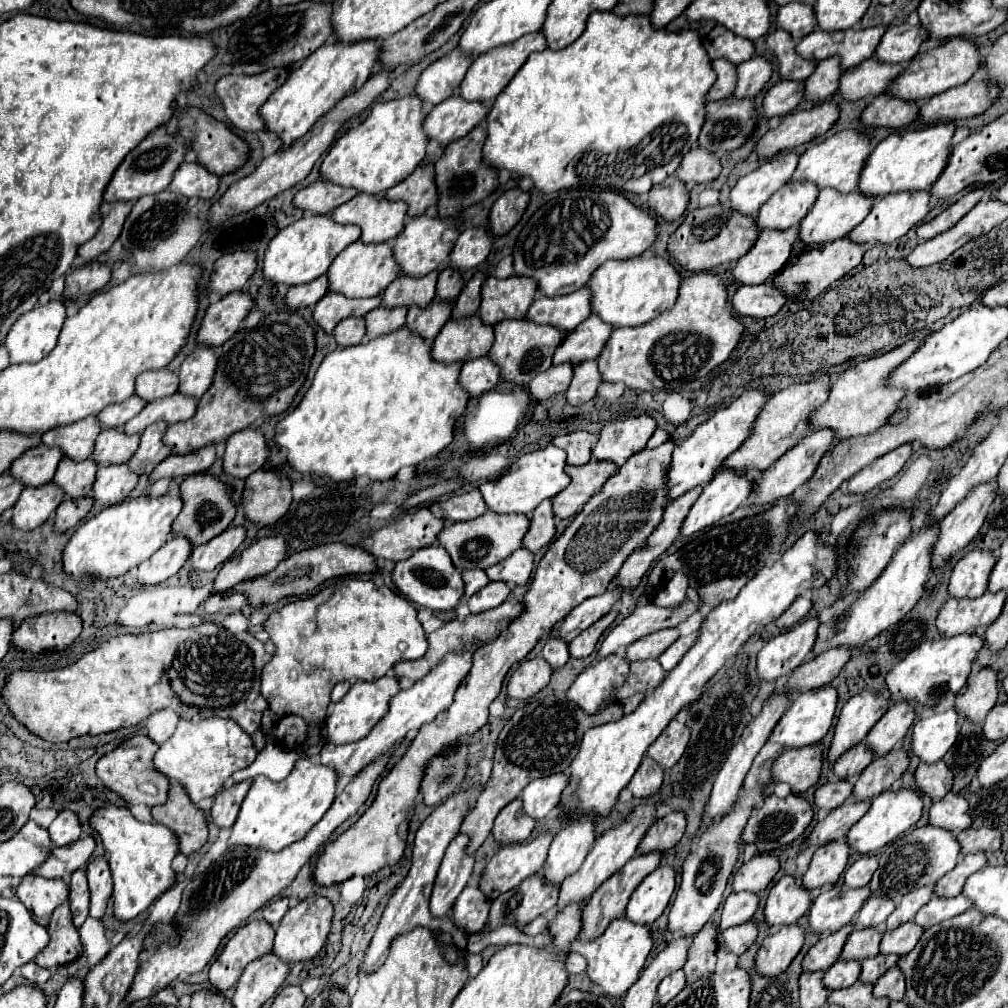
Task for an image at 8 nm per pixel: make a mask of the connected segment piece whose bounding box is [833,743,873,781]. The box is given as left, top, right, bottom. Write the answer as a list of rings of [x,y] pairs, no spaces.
[[[859,743],[853,749],[849,749],[847,753],[843,753],[843,757],[837,759],[833,771],[835,771],[837,779],[847,781],[847,779],[859,775],[871,761],[873,761],[873,753],[865,747],[865,743]]]

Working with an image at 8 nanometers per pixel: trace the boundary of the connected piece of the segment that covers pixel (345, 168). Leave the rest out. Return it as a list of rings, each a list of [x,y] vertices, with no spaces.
[[[403,97],[387,103],[375,103],[365,121],[349,127],[325,155],[319,175],[341,187],[353,187],[361,193],[377,195],[409,177],[425,157],[427,137],[421,129],[425,119],[423,103],[417,97]]]

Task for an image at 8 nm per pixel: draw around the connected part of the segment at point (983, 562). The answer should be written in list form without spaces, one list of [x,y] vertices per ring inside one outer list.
[[[975,549],[957,561],[949,579],[949,597],[977,599],[987,589],[989,573],[995,565],[991,551]]]

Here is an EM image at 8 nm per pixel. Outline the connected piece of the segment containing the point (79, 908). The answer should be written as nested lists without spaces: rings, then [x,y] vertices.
[[[77,869],[73,873],[71,889],[69,889],[69,901],[71,901],[71,911],[73,911],[73,923],[77,927],[81,927],[81,923],[89,915],[89,887],[87,887],[85,869]]]

